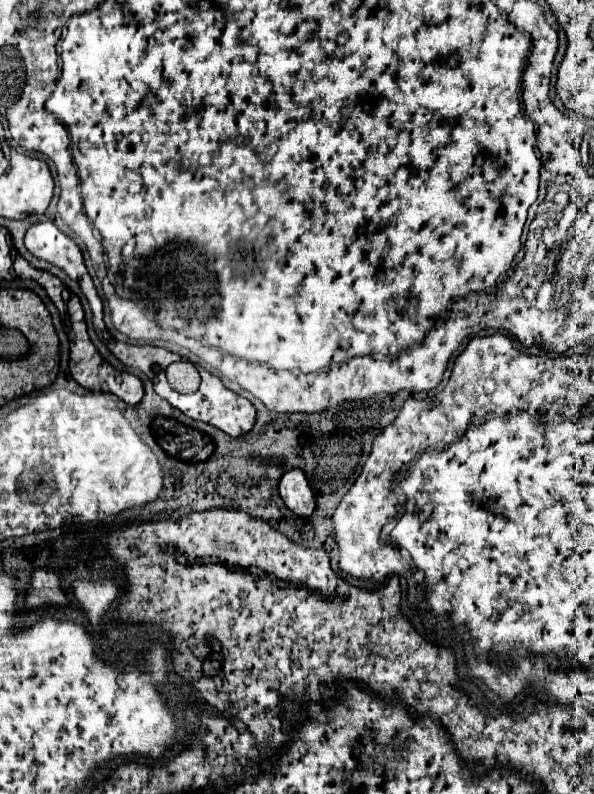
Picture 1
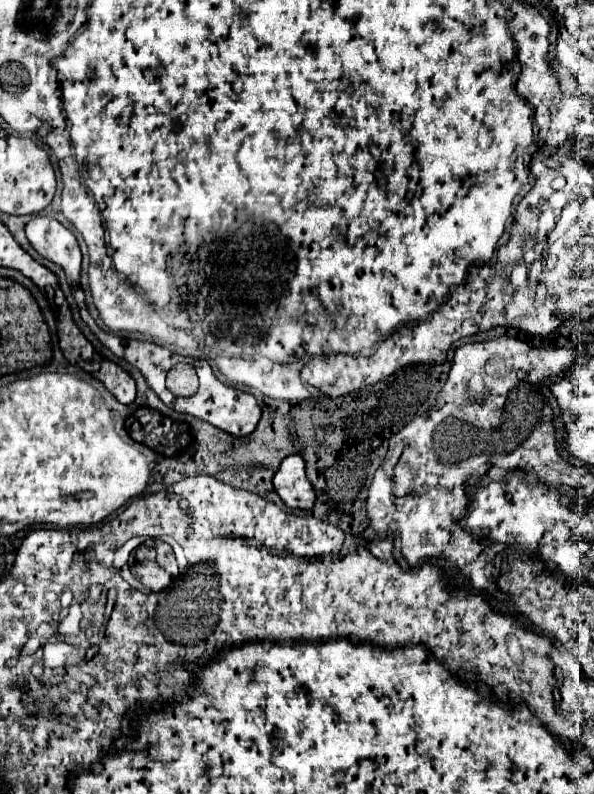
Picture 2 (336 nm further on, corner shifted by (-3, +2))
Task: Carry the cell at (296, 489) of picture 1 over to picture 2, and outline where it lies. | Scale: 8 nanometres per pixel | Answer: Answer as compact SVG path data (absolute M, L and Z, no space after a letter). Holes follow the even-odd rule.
M290 455L282 461L274 475L274 489L290 509L312 509L316 501L316 493L306 479L304 459L300 455Z

